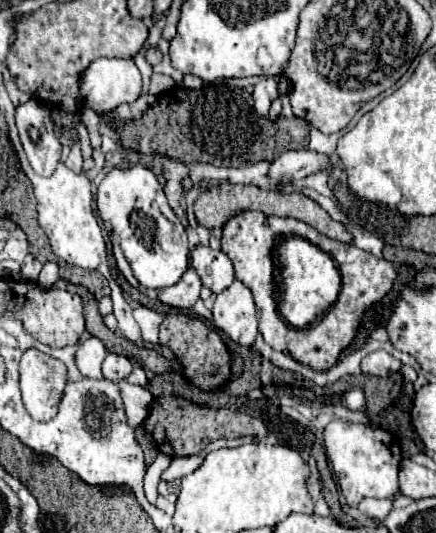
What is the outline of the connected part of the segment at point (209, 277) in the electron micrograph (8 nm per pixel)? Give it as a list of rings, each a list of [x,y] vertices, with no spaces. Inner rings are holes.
[[[198,245],[192,251],[192,267],[200,275],[202,285],[208,287],[212,293],[226,291],[234,281],[232,261],[222,251]]]

